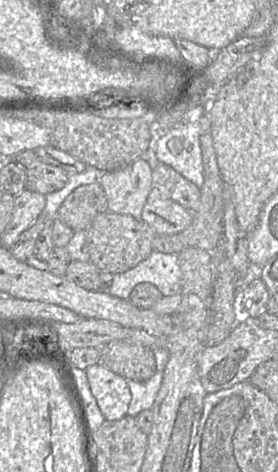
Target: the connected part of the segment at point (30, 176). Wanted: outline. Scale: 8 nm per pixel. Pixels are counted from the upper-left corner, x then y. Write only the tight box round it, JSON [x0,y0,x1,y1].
[25,162,69,195]

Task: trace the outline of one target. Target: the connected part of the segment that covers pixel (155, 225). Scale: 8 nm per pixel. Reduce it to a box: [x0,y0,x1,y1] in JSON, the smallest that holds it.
[142,186,193,235]

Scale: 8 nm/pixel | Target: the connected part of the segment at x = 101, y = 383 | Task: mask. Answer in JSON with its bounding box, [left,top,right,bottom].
[86,364,131,421]

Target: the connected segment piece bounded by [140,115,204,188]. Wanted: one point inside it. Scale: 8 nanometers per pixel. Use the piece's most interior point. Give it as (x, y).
(179, 148)

